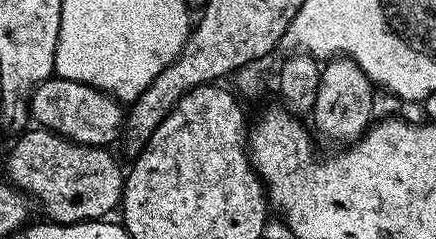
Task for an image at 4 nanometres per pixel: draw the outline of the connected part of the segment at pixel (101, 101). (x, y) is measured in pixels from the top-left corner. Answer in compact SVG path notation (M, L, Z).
M60 78L44 80L38 88L32 89L28 101L30 117L40 127L77 144L90 144L96 148L113 146L116 140L118 143L127 115L126 109L100 88Z

